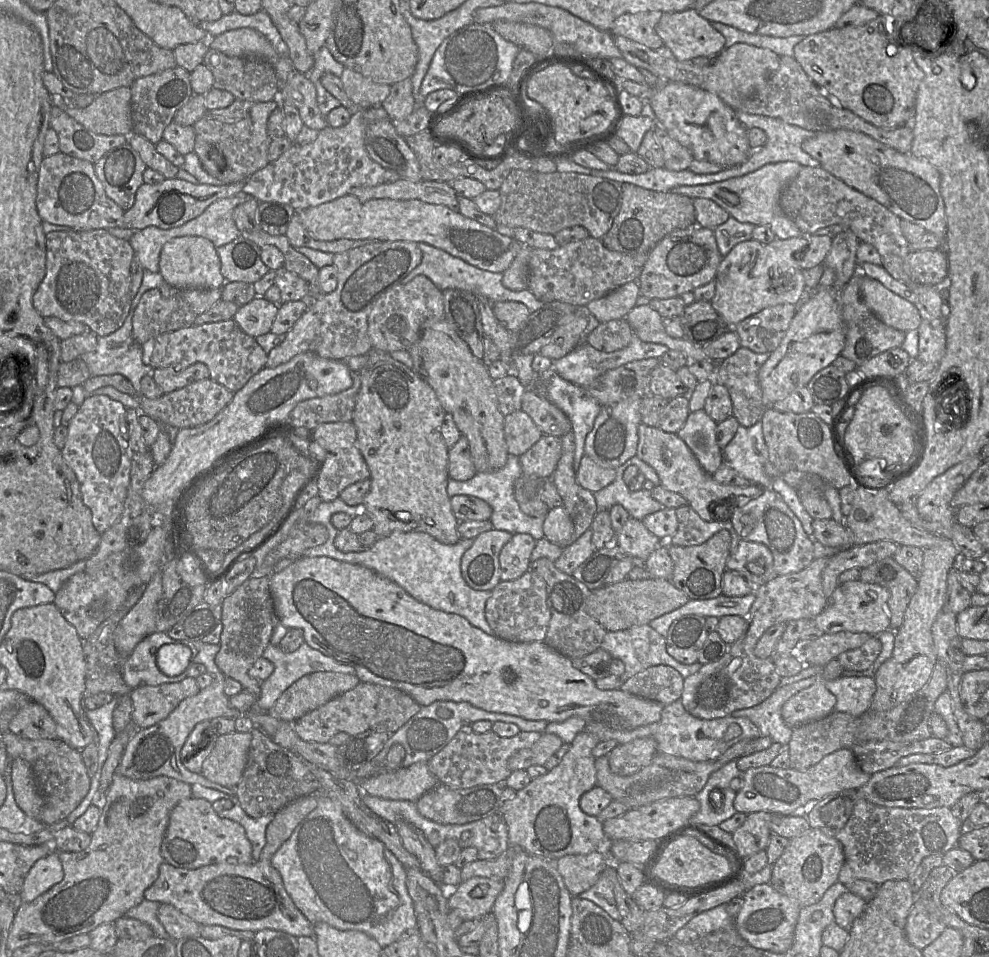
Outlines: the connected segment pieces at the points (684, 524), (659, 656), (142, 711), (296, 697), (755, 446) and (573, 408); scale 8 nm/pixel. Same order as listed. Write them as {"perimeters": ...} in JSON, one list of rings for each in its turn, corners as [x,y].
{"perimeters":[[[[688,504],[675,509],[678,528],[668,541],[668,545],[696,546],[709,540],[721,530],[737,533],[727,522],[706,522]]],[[[649,624],[633,626],[625,630],[607,631],[600,648],[606,650],[613,658],[620,659],[625,664],[625,671],[619,676],[622,682],[625,682],[633,675],[651,666],[671,666],[677,670],[684,679],[698,672],[702,666],[699,662],[686,665],[675,660],[666,650],[666,638],[649,626]]],[[[190,676],[177,683],[134,688],[130,693],[132,722],[140,729],[148,728],[168,717],[182,700],[199,691],[196,679]]],[[[326,671],[310,673],[289,686],[269,712],[277,719],[293,723],[359,683],[356,675]]],[[[761,421],[750,427],[739,426],[733,439],[722,449],[723,461],[731,466],[740,476],[752,484],[772,488],[773,478],[764,471],[764,464],[769,460]]],[[[551,369],[546,383],[546,397],[569,418],[574,436],[573,465],[575,474],[585,455],[585,440],[591,432],[602,406],[584,390]]]]}

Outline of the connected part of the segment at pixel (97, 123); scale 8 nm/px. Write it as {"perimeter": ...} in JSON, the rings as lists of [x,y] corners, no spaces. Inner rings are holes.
{"perimeter":[[[119,87],[101,93],[97,95],[94,101],[85,108],[77,108],[75,105],[69,105],[68,101],[63,97],[53,97],[53,105],[62,108],[70,117],[94,133],[127,136],[133,133],[130,87]]]}

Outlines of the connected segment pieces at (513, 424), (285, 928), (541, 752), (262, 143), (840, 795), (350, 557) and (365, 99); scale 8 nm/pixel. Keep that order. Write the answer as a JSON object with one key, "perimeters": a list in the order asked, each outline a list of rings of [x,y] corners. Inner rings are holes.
{"perimeters":[[[[522,410],[504,417],[504,436],[508,454],[521,456],[543,435],[530,416]]],[[[311,794],[302,796],[277,811],[266,828],[266,844],[257,861],[248,864],[223,862],[197,869],[177,868],[166,862],[162,863],[158,878],[145,890],[144,899],[173,905],[201,926],[219,925],[253,932],[273,929],[296,938],[314,937],[314,925],[296,907],[270,859],[317,804],[316,796]]],[[[542,733],[541,737],[530,747],[515,752],[508,759],[510,771],[526,770],[532,765],[544,766],[546,761],[554,755],[564,744],[562,739],[551,733]]],[[[278,98],[269,102],[251,102],[236,99],[223,109],[207,110],[203,117],[194,124],[194,152],[199,157],[203,168],[213,177],[225,184],[246,181],[257,171],[266,167],[271,139],[267,132],[270,115],[278,108]],[[216,147],[226,159],[224,168],[217,168],[209,157],[209,151]]],[[[847,789],[827,795],[803,810],[810,827],[837,839],[844,852],[844,864],[838,882],[846,885],[856,879],[869,880],[878,885],[889,880],[907,880],[922,860],[930,855],[943,856],[958,846],[963,825],[948,807],[901,808],[873,804],[859,795],[857,789]]],[[[396,531],[389,536],[379,537],[372,546],[365,547],[362,551],[340,552],[338,560],[372,569],[401,586],[418,601],[436,610],[458,614],[486,634],[495,636],[485,617],[485,605],[492,592],[490,590],[474,590],[466,583],[461,574],[462,556],[472,546],[473,542],[473,538],[461,538],[456,544],[446,545],[425,532]]],[[[349,67],[340,77],[348,97],[362,108],[381,105],[391,90],[391,85],[374,82]]]]}

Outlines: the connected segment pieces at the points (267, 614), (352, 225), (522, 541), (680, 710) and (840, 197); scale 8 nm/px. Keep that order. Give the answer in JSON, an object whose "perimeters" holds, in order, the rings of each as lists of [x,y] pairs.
{"perimeters":[[[[250,577],[234,592],[222,601],[222,632],[220,650],[215,657],[215,663],[220,671],[232,678],[243,687],[243,691],[259,697],[260,682],[249,675],[249,669],[263,655],[263,651],[270,644],[277,615],[273,598],[270,593],[270,577]]],[[[348,193],[332,201],[300,212],[304,228],[316,240],[373,239],[381,241],[425,242],[455,257],[461,258],[473,266],[491,272],[503,273],[510,266],[522,245],[513,237],[502,235],[495,229],[462,215],[458,210],[452,210],[441,204],[426,203],[418,199],[370,199],[361,201]]],[[[513,534],[499,552],[501,581],[515,580],[529,570],[536,539],[530,534]]],[[[680,700],[664,706],[659,721],[633,730],[622,731],[605,729],[599,725],[587,725],[585,731],[593,733],[600,741],[614,739],[617,744],[643,737],[654,738],[657,741],[658,752],[680,756],[695,762],[714,759],[739,741],[753,740],[762,736],[758,728],[746,717],[729,715],[709,720],[697,718],[686,711]]],[[[802,166],[798,175],[782,190],[779,205],[782,212],[797,225],[803,235],[812,235],[818,229],[830,225],[843,226],[845,230],[852,232],[858,238],[859,242],[868,243],[877,249],[881,256],[881,265],[893,278],[905,283],[911,290],[916,290],[917,287],[922,285],[913,282],[903,270],[903,262],[910,252],[910,244],[902,234],[900,218],[876,200],[851,188],[821,166],[818,168]]]]}

